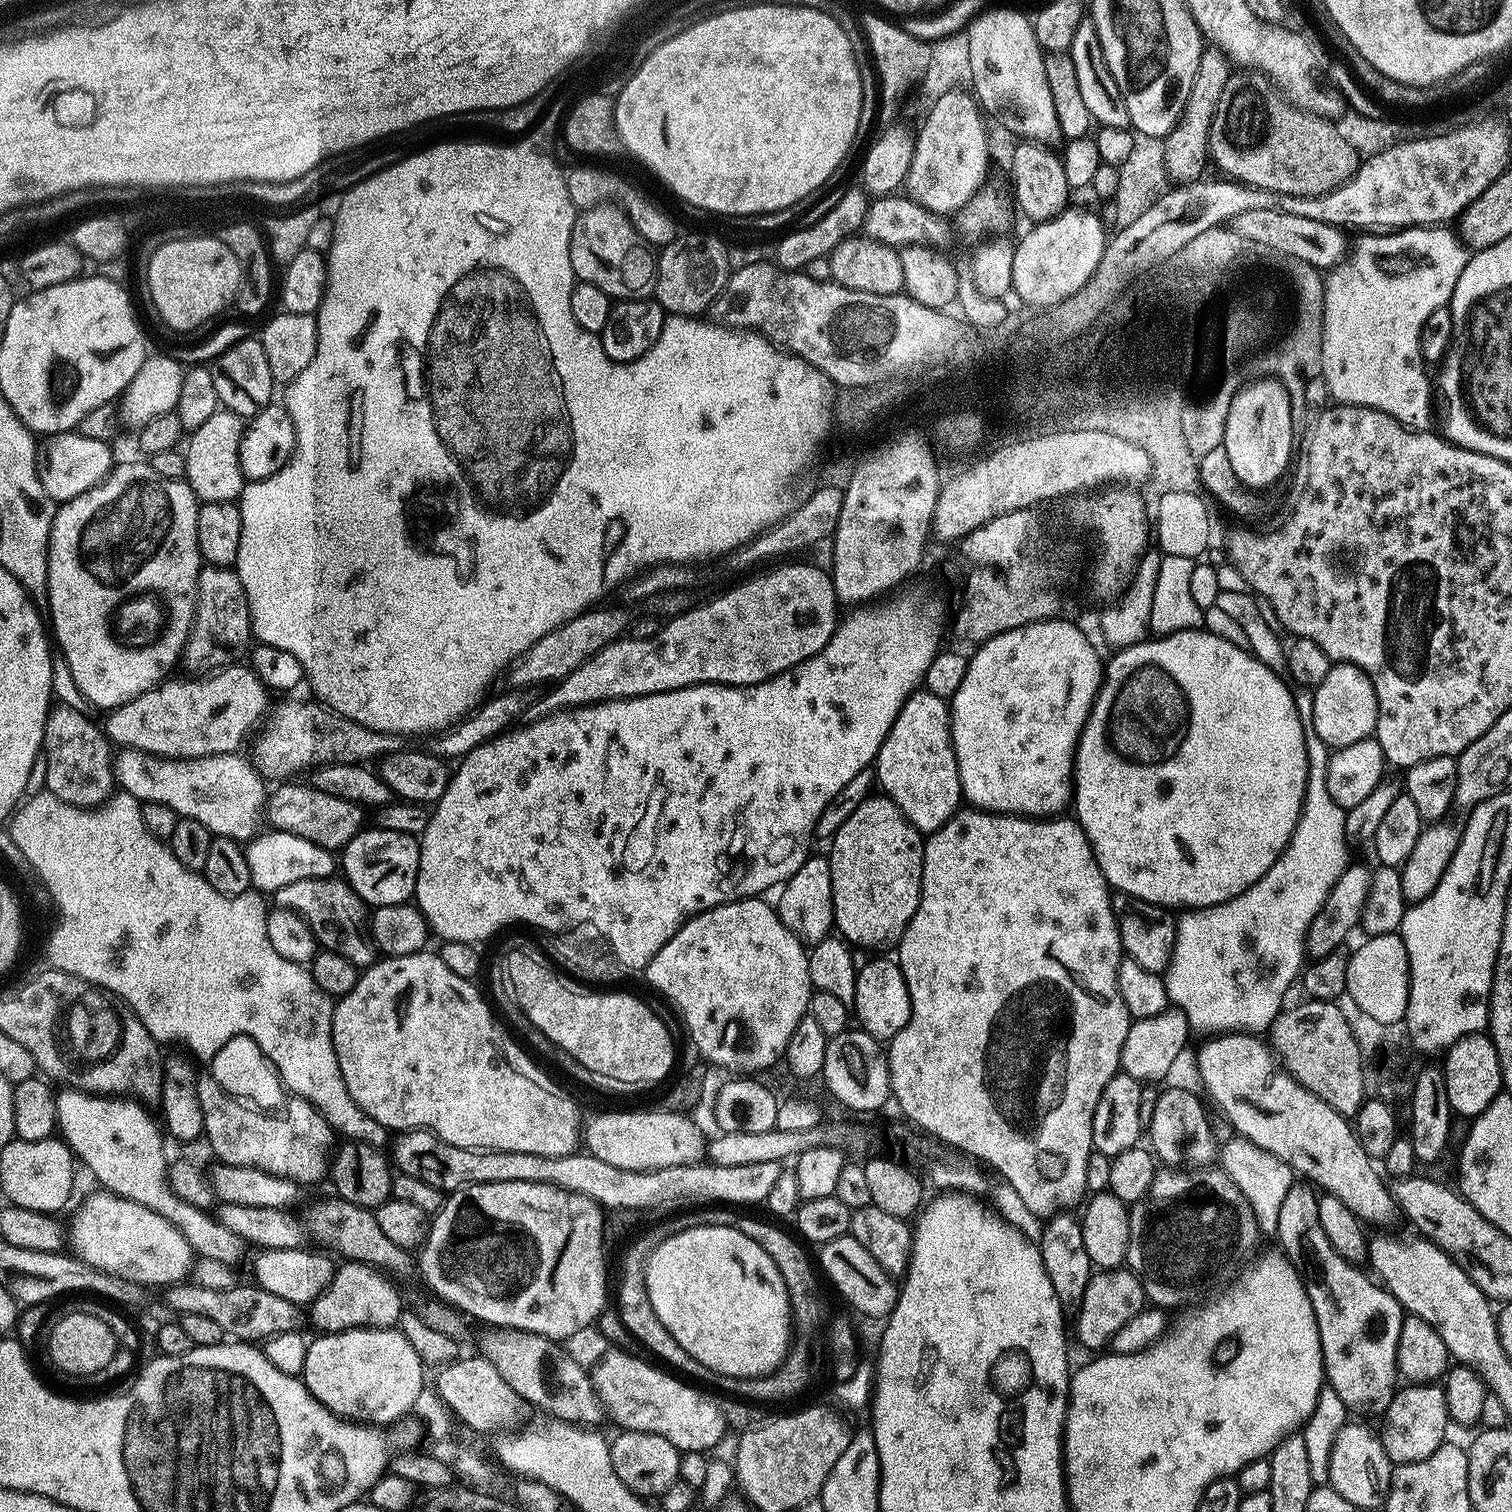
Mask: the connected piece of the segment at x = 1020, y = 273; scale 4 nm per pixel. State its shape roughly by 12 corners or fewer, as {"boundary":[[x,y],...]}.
{"boundary":[[1069,206],[1014,244],[1012,292],[1036,310],[1070,298],[1106,243]]}

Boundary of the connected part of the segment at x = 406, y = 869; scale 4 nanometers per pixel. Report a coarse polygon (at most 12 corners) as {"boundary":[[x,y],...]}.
{"boundary":[[365,827],[343,879],[373,909],[416,894],[415,835]]}

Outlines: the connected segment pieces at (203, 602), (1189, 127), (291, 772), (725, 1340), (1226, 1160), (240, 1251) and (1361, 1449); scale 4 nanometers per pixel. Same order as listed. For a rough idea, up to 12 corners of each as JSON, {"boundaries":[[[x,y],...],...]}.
{"boundaries":[[[204,564],[184,647],[188,674],[247,653],[246,590],[235,567]],[[1201,51],[1179,122],[1162,140],[1169,181],[1187,185],[1210,164],[1211,122],[1229,75]],[[284,698],[255,733],[265,781],[405,751],[331,708]],[[730,1225],[647,1257],[654,1314],[719,1376],[768,1376],[794,1309],[774,1258]],[[1239,1134],[1218,1164],[1271,1233],[1294,1182],[1282,1158]],[[56,1092],[59,1135],[101,1189],[162,1214],[197,1257],[244,1240],[170,1190],[141,1103]],[[1367,1423],[1334,1438],[1327,1483],[1362,1510],[1383,1509],[1392,1459]]]}

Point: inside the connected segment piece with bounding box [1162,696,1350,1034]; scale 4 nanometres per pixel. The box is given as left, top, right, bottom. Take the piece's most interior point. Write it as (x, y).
(1232, 963)

